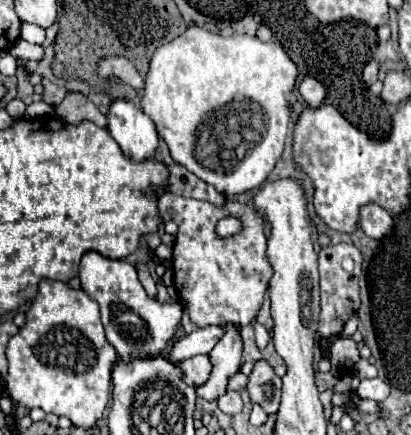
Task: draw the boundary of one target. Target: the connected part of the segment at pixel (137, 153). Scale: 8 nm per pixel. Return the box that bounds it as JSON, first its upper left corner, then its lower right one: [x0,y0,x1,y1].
[108,100,156,162]

